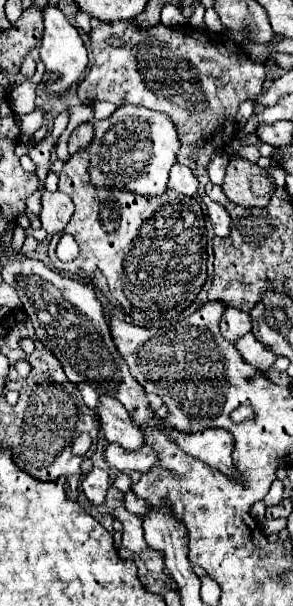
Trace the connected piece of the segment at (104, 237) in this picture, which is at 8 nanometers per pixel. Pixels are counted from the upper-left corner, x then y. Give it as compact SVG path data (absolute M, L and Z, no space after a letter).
M80 150L72 154L60 172L58 190L66 192L74 202L74 214L62 234L72 234L80 246L80 254L72 262L60 262L54 254L54 248L62 234L54 234L50 240L48 258L52 266L68 276L74 276L82 282L96 286L114 306L132 318L136 326L158 328L172 324L200 294L206 282L206 224L202 206L196 198L186 198L178 192L166 190L158 198L140 198L132 192L112 190L112 188L94 188L88 176L88 154Z

